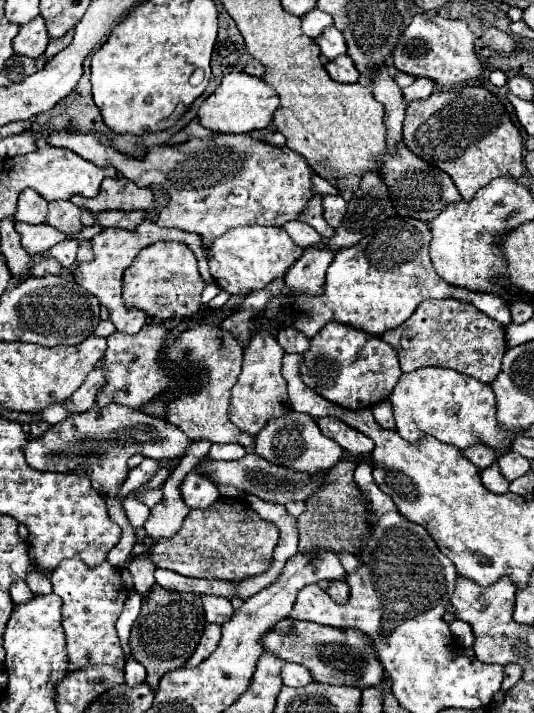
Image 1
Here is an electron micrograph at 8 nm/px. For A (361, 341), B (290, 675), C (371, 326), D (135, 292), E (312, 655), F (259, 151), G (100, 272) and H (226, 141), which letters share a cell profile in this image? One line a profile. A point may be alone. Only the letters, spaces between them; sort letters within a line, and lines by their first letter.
A
B
C
D
E
F H
G

